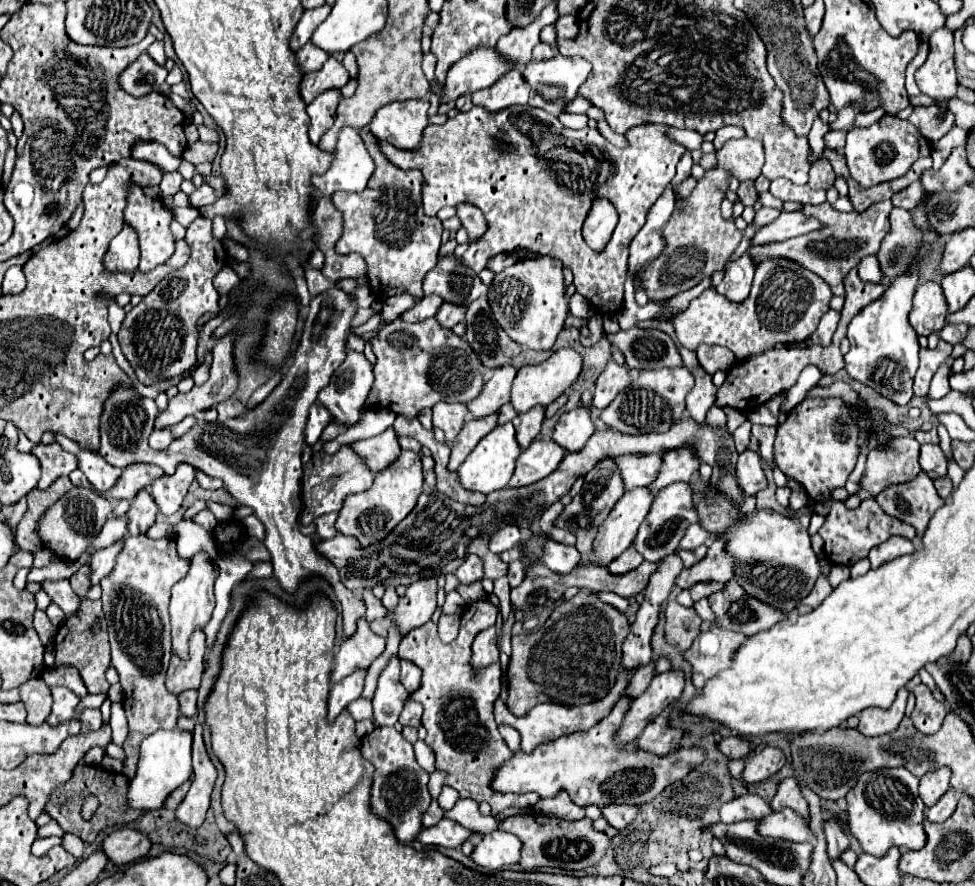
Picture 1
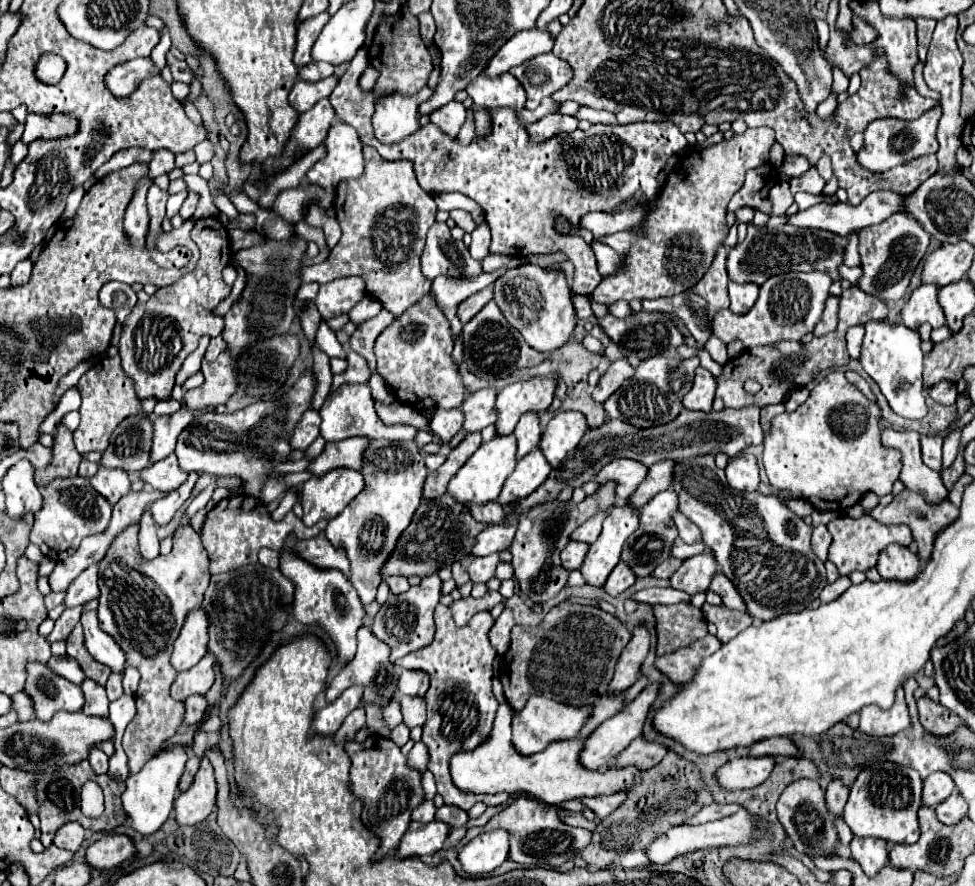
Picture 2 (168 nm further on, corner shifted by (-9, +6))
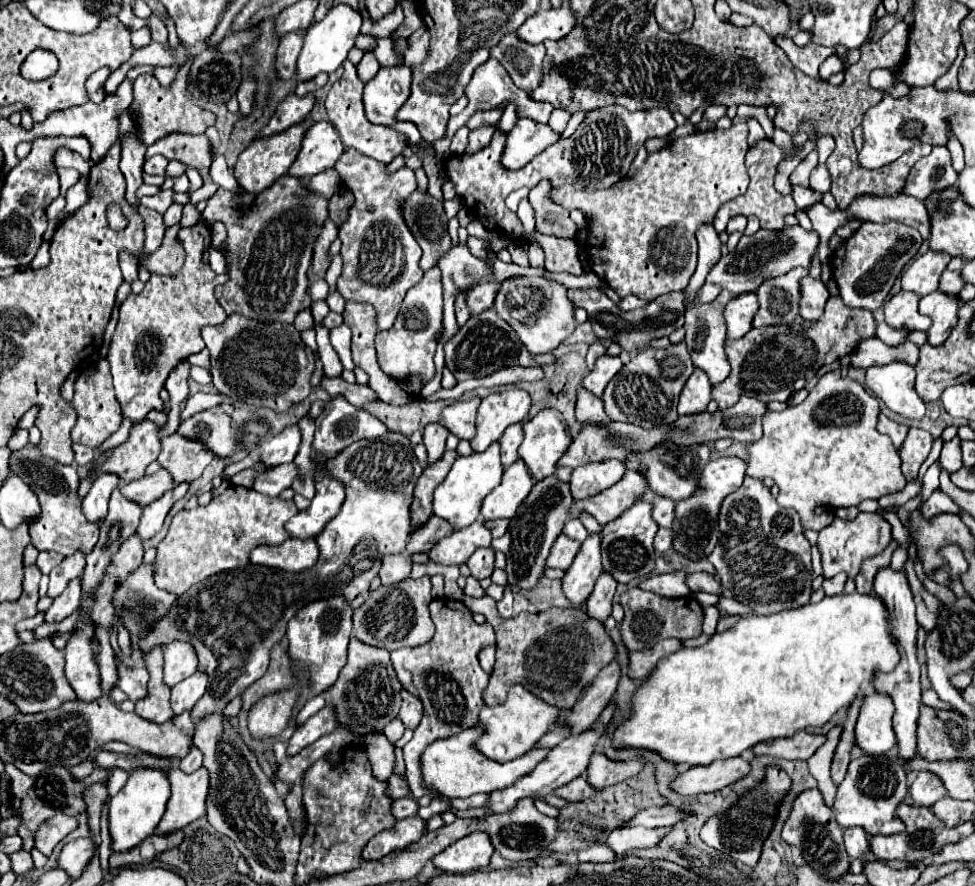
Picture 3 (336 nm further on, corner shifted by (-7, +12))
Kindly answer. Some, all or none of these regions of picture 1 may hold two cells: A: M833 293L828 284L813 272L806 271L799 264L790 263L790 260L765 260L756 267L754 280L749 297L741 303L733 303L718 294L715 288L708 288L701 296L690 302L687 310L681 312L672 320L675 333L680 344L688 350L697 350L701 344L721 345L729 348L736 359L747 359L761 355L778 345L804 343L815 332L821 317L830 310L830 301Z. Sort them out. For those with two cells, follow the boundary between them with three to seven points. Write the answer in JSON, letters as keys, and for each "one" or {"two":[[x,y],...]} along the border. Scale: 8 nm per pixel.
{"A":"one"}

